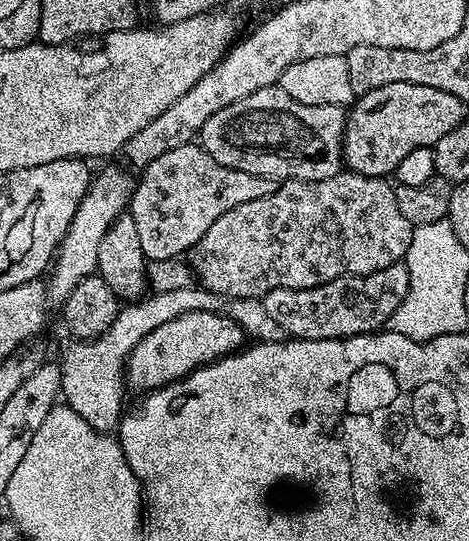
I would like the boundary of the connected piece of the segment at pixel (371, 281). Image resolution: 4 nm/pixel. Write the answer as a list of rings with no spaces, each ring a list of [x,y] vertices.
[[[405,262],[393,263],[376,273],[345,275],[336,281],[328,281],[324,285],[312,289],[300,289],[299,291],[296,289],[272,289],[272,293],[263,295],[261,300],[264,309],[268,309],[272,321],[276,321],[283,327],[287,336],[296,339],[344,340],[353,335],[368,335],[383,330],[389,324],[392,313],[396,313],[396,309],[400,309],[406,296],[404,285],[409,284],[409,281],[410,274]]]

